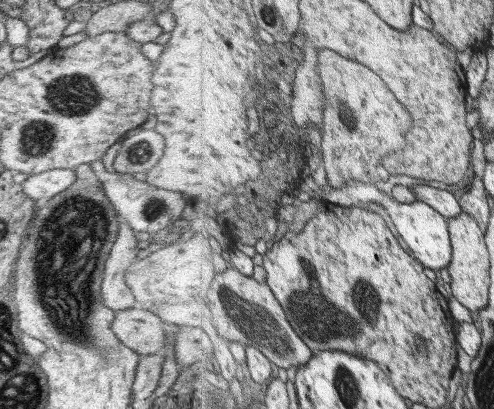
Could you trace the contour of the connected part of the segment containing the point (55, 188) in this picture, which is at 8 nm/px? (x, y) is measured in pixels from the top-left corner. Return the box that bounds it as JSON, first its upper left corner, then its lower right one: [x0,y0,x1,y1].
[19,169,76,200]

